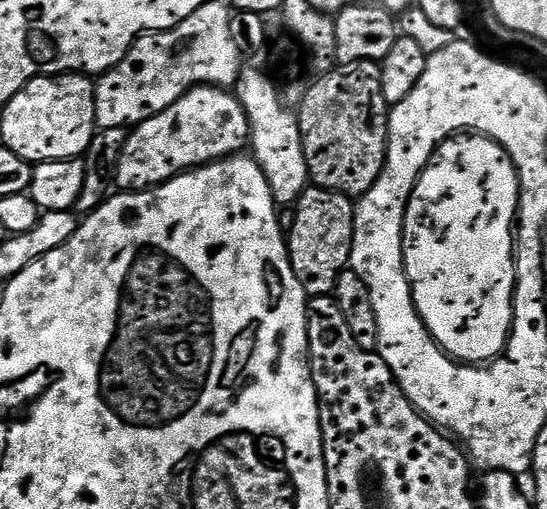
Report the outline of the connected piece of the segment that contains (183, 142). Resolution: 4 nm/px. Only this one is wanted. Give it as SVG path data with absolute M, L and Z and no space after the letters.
M192 87L169 109L149 117L145 122L138 124L128 134L123 152L115 166L114 186L120 192L145 191L167 183L175 175L182 175L184 171L190 171L197 167L206 167L207 164L215 162L216 159L235 157L239 151L248 146L249 143L249 120L243 112L243 107L230 90L221 87Z

